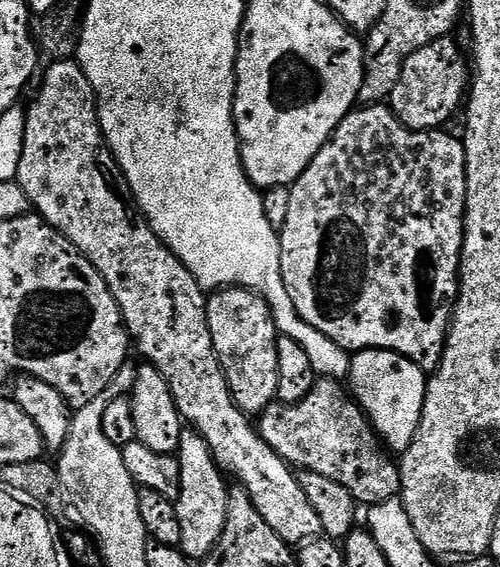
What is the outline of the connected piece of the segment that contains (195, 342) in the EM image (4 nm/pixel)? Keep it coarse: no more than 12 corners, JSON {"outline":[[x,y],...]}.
{"outline":[[73,59],[16,181],[96,266],[141,359],[288,545],[323,535],[232,398],[207,293],[138,211]]}

